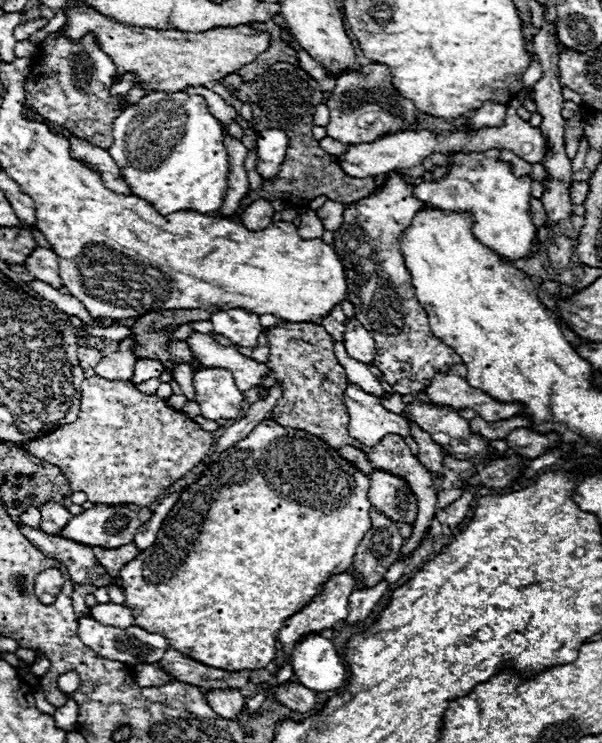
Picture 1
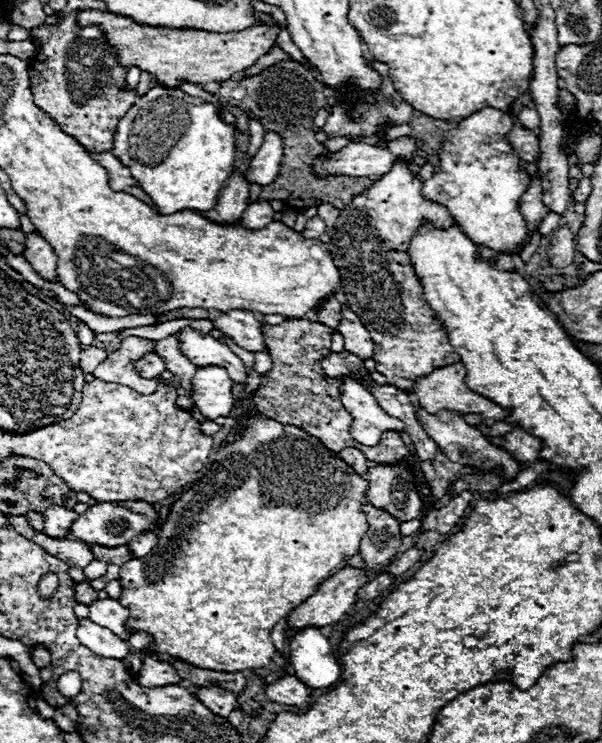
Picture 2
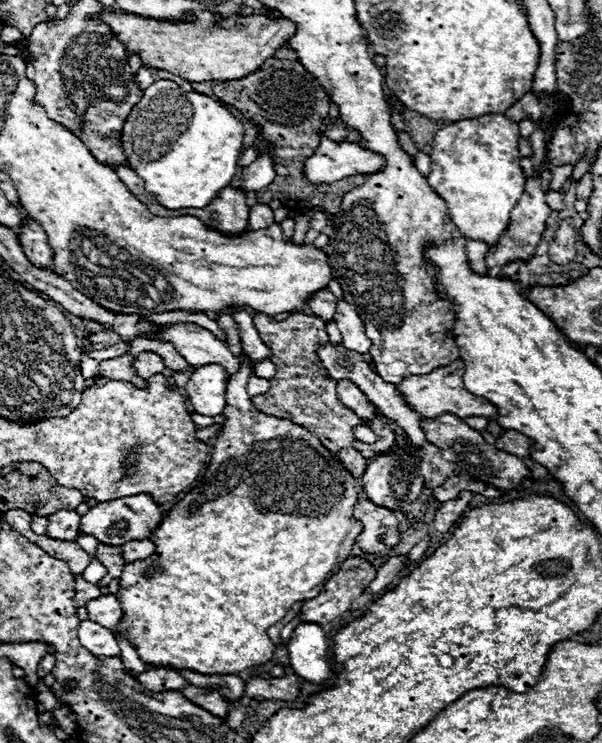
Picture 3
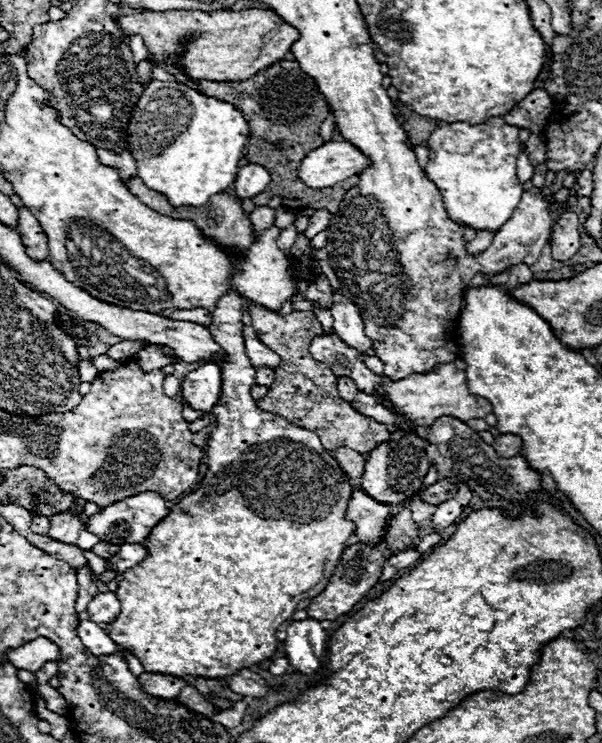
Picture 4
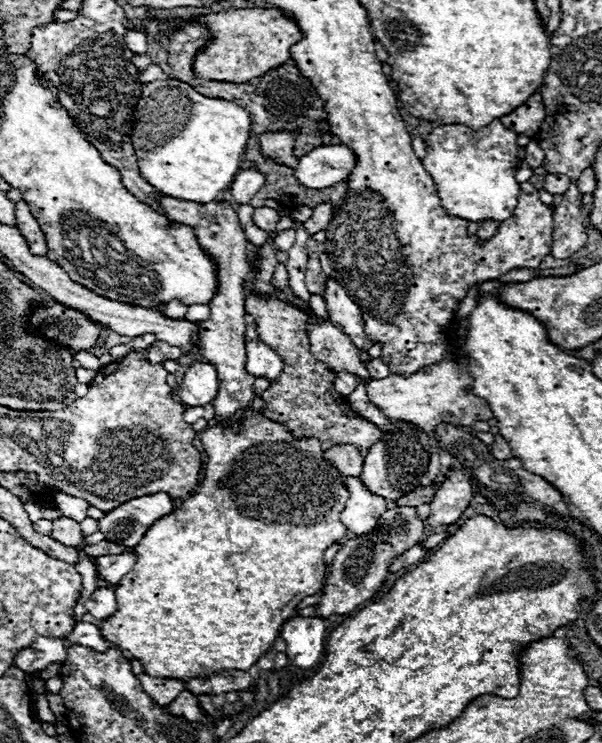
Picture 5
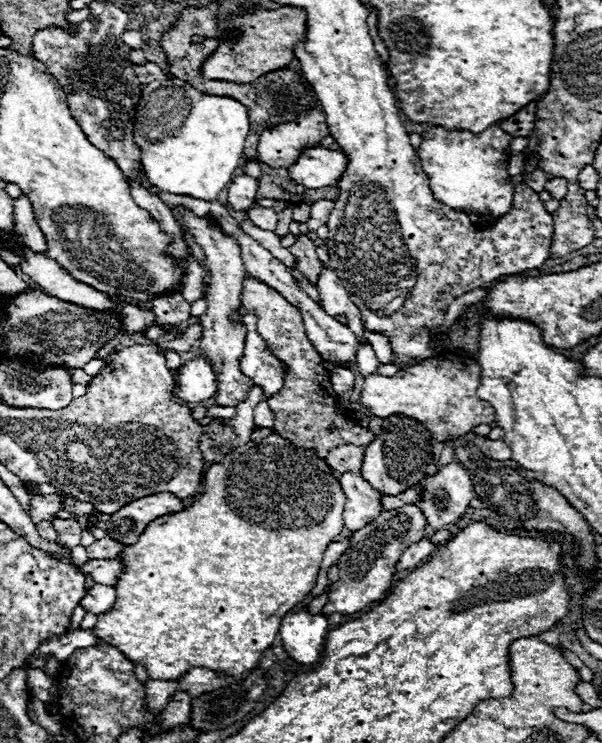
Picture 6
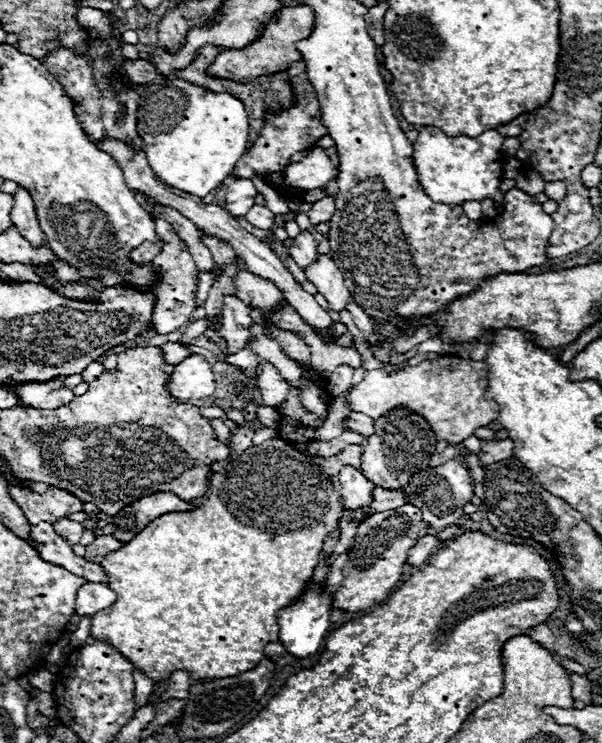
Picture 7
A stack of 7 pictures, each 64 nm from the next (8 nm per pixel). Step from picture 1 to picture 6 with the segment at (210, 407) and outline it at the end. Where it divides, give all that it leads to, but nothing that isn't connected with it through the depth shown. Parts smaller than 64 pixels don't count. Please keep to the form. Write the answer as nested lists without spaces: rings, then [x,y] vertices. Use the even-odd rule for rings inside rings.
[[[204,356],[188,360],[178,370],[178,386],[174,394],[184,402],[202,402],[216,394],[216,372]]]

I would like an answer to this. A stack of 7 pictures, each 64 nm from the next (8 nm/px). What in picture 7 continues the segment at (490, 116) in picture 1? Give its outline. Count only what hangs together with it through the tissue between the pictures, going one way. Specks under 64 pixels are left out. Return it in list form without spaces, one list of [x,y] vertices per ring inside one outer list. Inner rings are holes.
[[[422,126],[418,140],[412,144],[412,164],[418,172],[418,182],[428,194],[430,200],[440,202],[440,204],[462,204],[466,200],[478,200],[482,202],[484,198],[492,198],[494,204],[502,204],[504,194],[498,190],[502,182],[502,156],[500,156],[500,146],[502,146],[504,136],[498,134],[496,130],[488,130],[476,138],[468,136],[446,136],[440,128],[436,126]]]

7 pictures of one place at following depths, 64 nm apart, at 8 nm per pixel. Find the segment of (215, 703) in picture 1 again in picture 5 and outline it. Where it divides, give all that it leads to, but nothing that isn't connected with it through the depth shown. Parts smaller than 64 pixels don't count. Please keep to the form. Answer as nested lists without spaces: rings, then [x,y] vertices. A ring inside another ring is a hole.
[[[182,690],[174,698],[174,702],[170,702],[166,706],[166,710],[172,716],[178,716],[178,718],[184,718],[184,720],[190,720],[190,722],[202,722],[204,720],[204,712],[200,710],[196,696],[192,696],[192,692],[188,692],[188,690]]]

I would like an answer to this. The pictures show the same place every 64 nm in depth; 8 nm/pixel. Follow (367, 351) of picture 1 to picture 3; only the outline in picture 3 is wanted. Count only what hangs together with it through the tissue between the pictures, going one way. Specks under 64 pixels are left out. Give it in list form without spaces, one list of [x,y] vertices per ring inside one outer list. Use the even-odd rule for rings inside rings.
[[[340,298],[336,302],[336,314],[334,314],[334,322],[342,334],[342,344],[348,350],[356,350],[360,354],[366,354],[372,346],[370,338],[366,336],[364,330],[364,322],[360,320],[356,308],[352,304],[348,304],[344,298]]]

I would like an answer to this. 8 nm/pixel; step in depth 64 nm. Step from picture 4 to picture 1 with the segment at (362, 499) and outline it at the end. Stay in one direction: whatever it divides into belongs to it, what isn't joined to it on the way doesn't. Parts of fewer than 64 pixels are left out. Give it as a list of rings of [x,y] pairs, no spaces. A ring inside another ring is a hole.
[[[370,510],[370,520],[376,536],[364,536],[354,556],[356,574],[364,586],[374,586],[382,580],[386,570],[400,558],[400,548],[404,546],[394,520],[376,510]]]

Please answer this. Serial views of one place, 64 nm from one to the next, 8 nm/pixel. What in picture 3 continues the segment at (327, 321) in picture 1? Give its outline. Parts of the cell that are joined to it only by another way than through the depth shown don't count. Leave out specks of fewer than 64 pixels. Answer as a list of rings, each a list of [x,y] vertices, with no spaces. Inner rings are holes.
[[[322,288],[316,294],[312,294],[308,298],[308,306],[312,308],[312,314],[320,316],[320,318],[332,318],[334,310],[336,310],[336,296],[330,292],[330,288]]]

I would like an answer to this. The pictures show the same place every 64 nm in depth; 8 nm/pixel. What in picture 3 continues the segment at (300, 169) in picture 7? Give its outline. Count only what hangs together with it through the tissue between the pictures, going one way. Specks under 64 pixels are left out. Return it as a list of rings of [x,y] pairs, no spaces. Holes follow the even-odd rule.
[[[322,136],[316,152],[304,162],[304,176],[312,184],[332,184],[354,174],[376,172],[384,166],[384,158],[354,144],[332,142]]]

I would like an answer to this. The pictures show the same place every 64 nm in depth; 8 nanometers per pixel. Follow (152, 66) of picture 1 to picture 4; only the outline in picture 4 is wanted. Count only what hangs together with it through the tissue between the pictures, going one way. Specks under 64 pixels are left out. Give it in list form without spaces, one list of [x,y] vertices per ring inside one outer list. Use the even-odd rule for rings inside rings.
[[[250,8],[250,10],[172,10],[172,12],[142,12],[116,18],[126,34],[140,34],[150,50],[152,60],[176,58],[176,42],[188,32],[194,32],[194,40],[188,42],[184,52],[184,68],[192,80],[220,80],[242,82],[250,76],[266,70],[268,66],[284,60],[290,52],[290,44],[298,40],[298,30],[284,22],[274,10]]]

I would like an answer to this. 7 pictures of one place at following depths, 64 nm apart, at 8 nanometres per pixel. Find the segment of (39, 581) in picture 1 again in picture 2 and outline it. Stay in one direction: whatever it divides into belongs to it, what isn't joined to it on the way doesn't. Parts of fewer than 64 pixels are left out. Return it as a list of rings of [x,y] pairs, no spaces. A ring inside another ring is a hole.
[[[48,574],[48,576],[44,576],[42,580],[40,580],[40,586],[38,586],[38,590],[40,590],[40,594],[42,596],[50,596],[54,590],[56,590],[56,586],[58,586],[58,576],[56,574]]]

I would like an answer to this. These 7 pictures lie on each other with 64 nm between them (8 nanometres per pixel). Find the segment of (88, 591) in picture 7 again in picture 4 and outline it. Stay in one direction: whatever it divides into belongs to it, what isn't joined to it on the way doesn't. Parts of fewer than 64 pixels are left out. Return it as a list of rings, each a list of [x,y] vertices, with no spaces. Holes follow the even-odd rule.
[[[100,592],[88,604],[88,614],[92,622],[108,624],[120,614],[120,602],[114,592]]]

